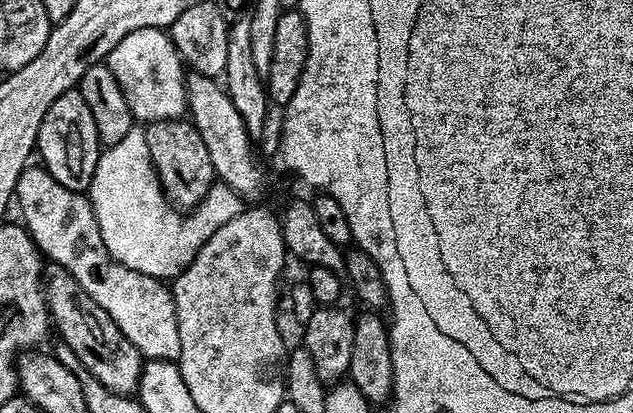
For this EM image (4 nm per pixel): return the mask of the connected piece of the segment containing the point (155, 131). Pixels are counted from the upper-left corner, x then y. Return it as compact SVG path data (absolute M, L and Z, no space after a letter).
M186 118L162 119L150 124L146 132L149 157L167 200L180 209L196 207L217 179L213 161L209 161L209 149L205 149L205 141L201 141L201 133L197 133L194 123Z

